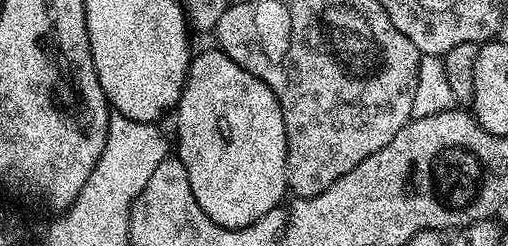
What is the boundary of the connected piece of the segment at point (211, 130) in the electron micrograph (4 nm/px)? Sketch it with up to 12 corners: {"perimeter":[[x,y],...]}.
{"perimeter":[[221,48],[176,107],[192,196],[224,228],[287,197],[278,97]]}

